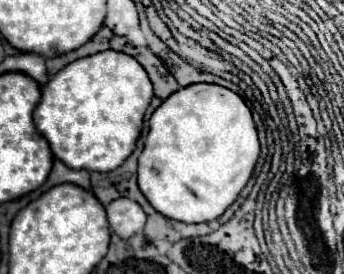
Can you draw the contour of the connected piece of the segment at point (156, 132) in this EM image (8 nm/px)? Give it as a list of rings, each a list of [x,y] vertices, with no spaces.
[[[193,83],[191,87],[181,87],[179,91],[175,91],[175,95],[171,95],[171,99],[165,99],[149,117],[147,127],[143,131],[143,151],[139,155],[139,189],[143,191],[143,195],[149,199],[149,203],[165,217],[175,219],[175,221],[183,221],[183,223],[203,223],[203,221],[213,221],[217,219],[241,193],[241,189],[245,187],[245,183],[249,181],[255,163],[259,159],[259,141],[257,141],[257,129],[253,123],[253,115],[249,111],[249,107],[245,105],[245,101],[233,93],[227,87],[221,85],[211,85],[211,83]]]

